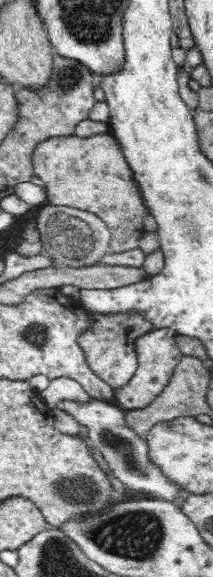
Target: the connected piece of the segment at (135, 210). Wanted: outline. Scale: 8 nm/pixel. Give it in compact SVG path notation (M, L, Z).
M98 134L91 138L60 136L40 142L32 154L35 176L44 181L47 205L71 206L98 215L111 232L111 253L120 254L139 248L145 230L143 220L147 215L140 190L119 142L114 136Z

